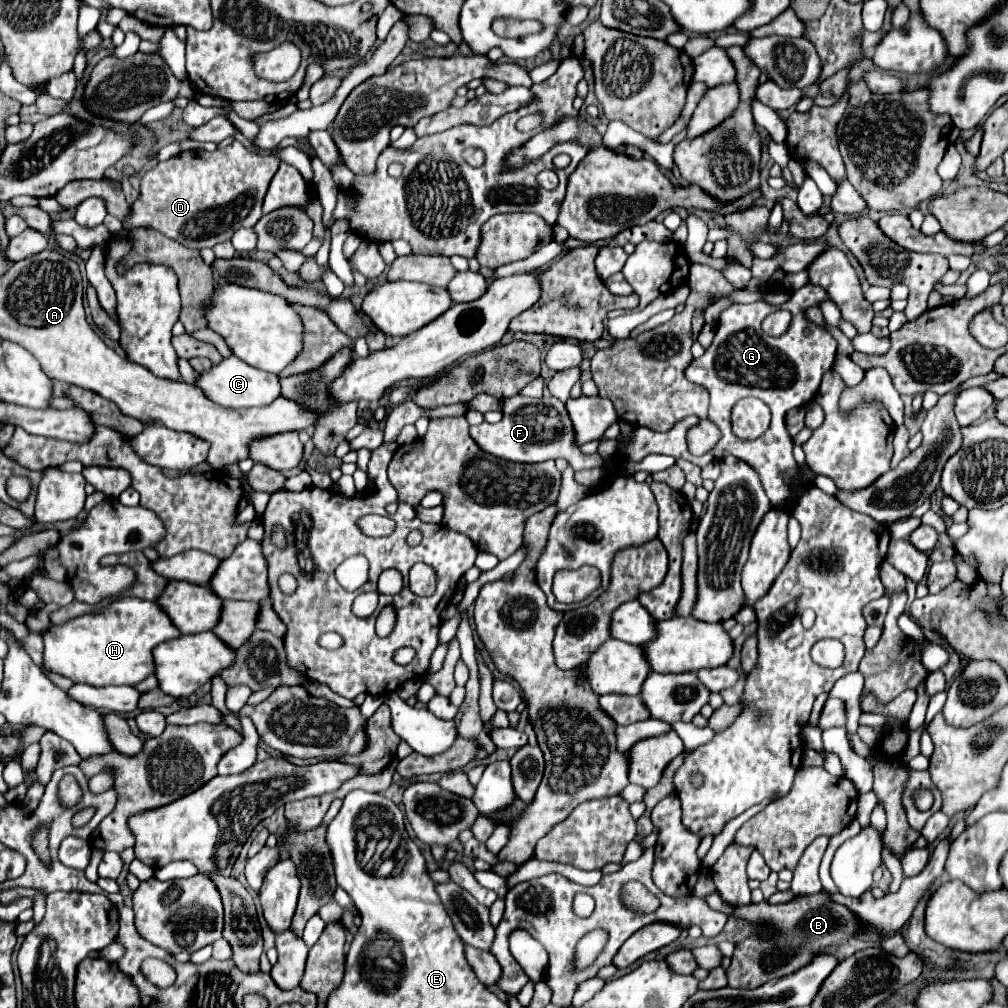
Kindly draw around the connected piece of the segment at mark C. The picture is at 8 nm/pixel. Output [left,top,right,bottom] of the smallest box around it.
[194,356,280,408]

